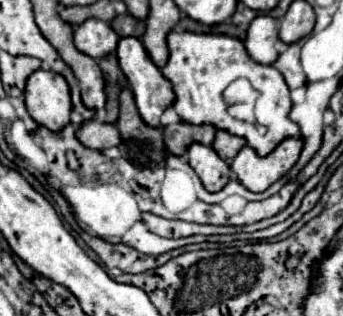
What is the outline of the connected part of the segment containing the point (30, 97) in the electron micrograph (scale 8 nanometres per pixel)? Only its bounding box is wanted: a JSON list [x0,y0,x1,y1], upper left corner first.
[26,69,70,131]

